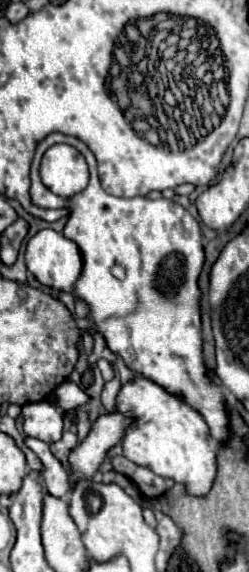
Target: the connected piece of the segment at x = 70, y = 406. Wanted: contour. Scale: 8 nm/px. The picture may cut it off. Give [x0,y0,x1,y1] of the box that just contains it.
[53,380,91,412]

